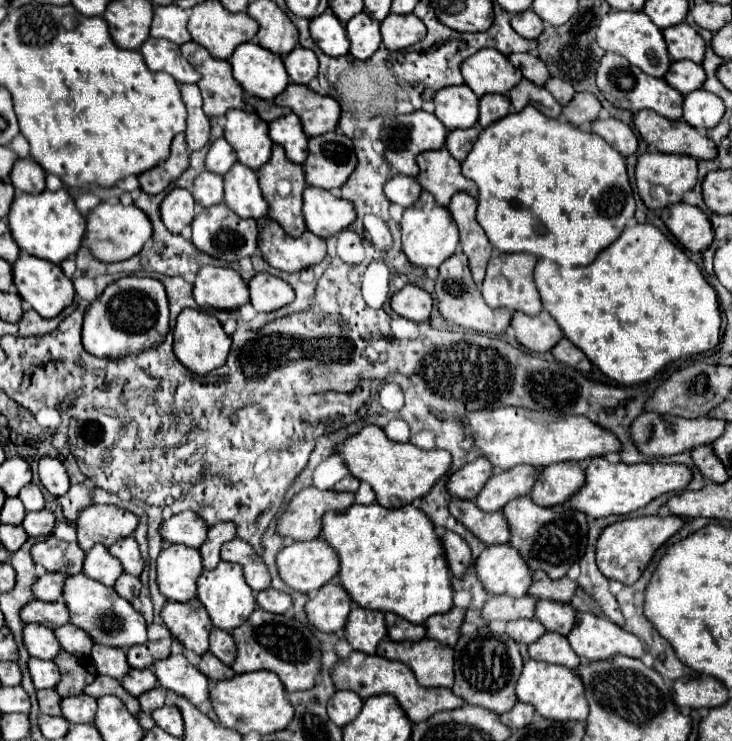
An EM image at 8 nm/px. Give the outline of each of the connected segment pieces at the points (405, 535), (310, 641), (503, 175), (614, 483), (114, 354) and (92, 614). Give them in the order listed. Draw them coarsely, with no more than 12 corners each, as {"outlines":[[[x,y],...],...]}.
{"outlines":[[[420,508],[326,512],[342,586],[414,624],[452,608]],[[256,608],[232,630],[236,674],[270,670],[314,688],[322,648],[310,624]],[[532,104],[462,162],[498,252],[586,266],[636,210],[624,158]],[[592,458],[570,506],[624,516],[690,484],[664,462]],[[112,282],[86,310],[82,346],[118,360],[168,334],[164,284]],[[86,574],[66,580],[70,622],[96,644],[144,644],[146,620]]]}

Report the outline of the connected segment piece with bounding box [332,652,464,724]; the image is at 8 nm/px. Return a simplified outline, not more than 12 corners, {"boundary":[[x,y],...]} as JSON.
{"boundary":[[352,652],[332,670],[338,690],[394,694],[416,724],[464,704],[420,686],[404,662]]}

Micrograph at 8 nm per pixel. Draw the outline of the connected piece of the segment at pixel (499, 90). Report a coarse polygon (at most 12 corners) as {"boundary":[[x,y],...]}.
{"boundary":[[494,48],[464,60],[462,76],[478,98],[508,94],[520,70]]}

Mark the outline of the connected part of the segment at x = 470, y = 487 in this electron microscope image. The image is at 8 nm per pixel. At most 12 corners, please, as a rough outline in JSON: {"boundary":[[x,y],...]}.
{"boundary":[[484,456],[450,476],[448,490],[474,500],[492,478]]}

